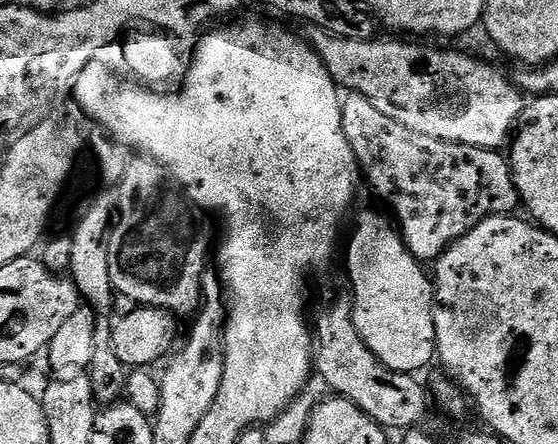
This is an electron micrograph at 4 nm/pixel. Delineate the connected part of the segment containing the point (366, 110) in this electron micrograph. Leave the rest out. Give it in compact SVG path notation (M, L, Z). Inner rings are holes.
M354 93L344 94L341 102L343 132L359 162L362 174L371 182L372 189L391 206L397 230L403 236L403 244L416 261L438 259L452 243L465 237L465 233L469 233L490 215L510 215L516 210L514 207L520 206L506 154L498 150L487 151L484 147L461 147L425 137L421 133L413 133L413 129L405 129L405 125L393 121L393 117L385 117L385 113L381 113L365 97Z

